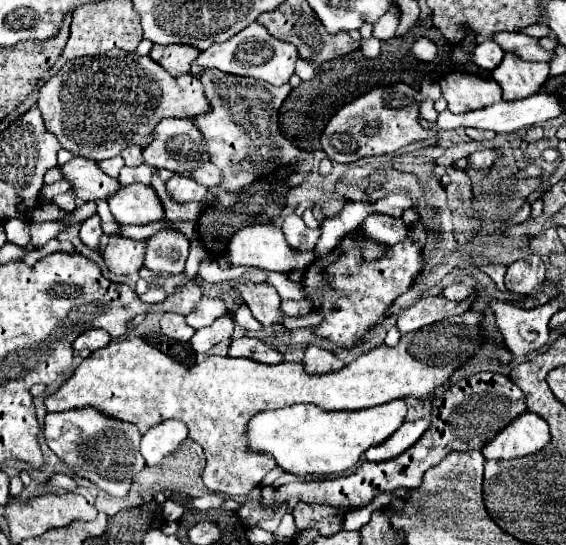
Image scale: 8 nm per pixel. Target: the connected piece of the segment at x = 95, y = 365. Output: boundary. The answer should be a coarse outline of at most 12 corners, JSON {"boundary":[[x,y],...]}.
{"boundary":[[476,311],[306,373],[141,337],[84,359],[46,413],[180,419],[204,485],[240,497],[276,465],[252,415],[428,399],[480,349]]}

